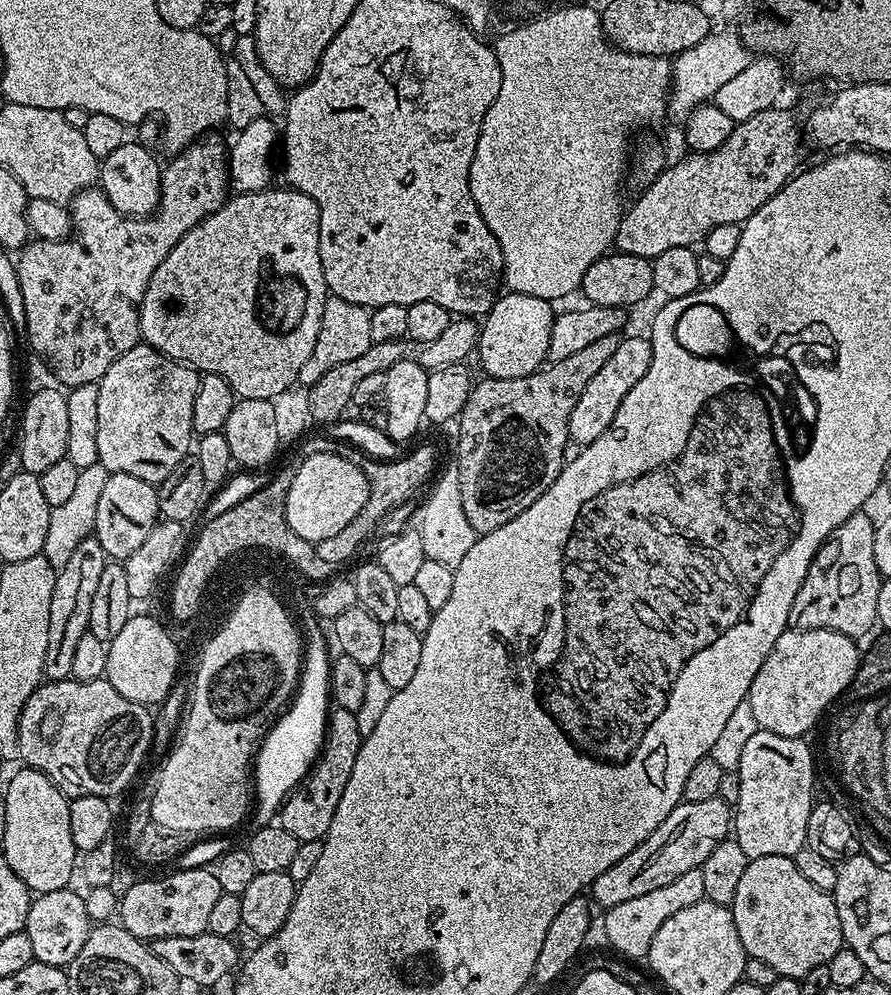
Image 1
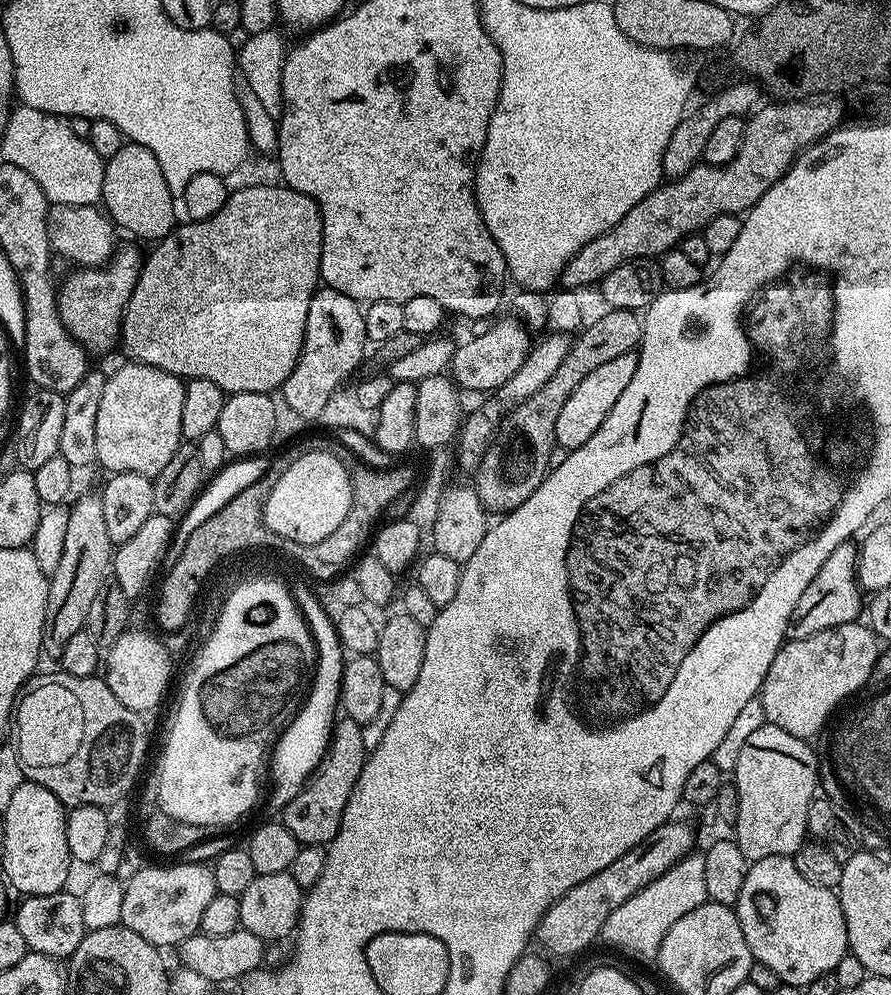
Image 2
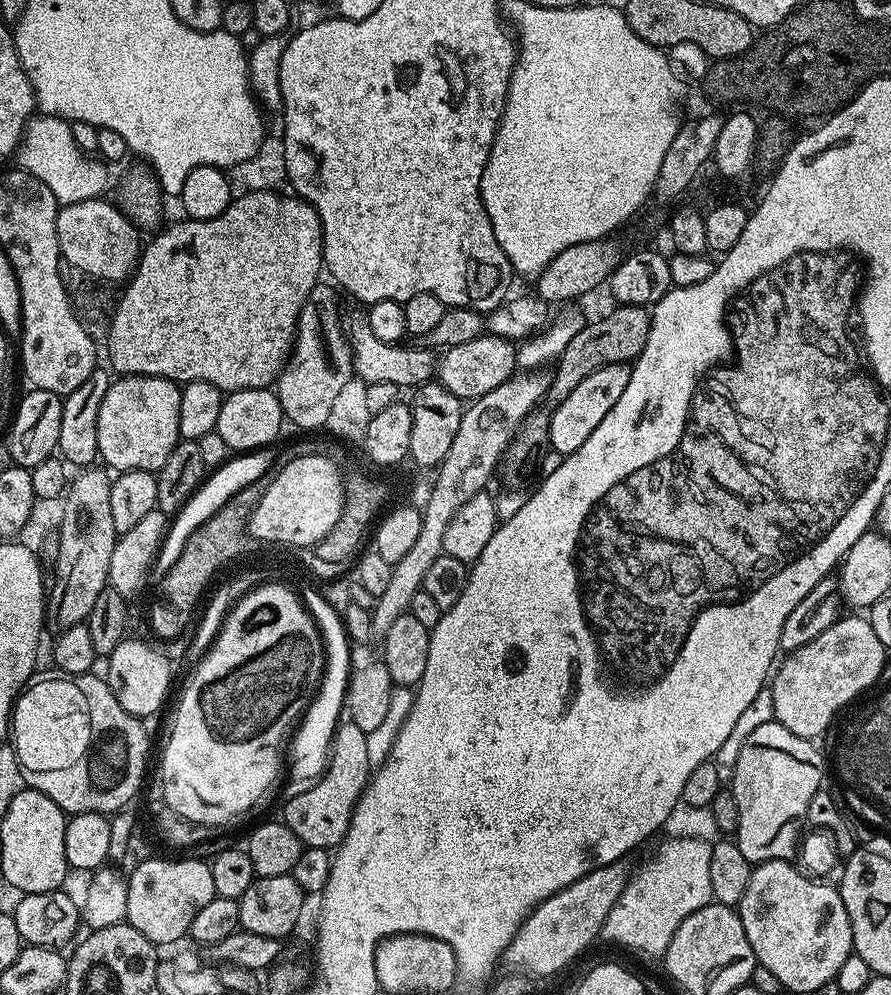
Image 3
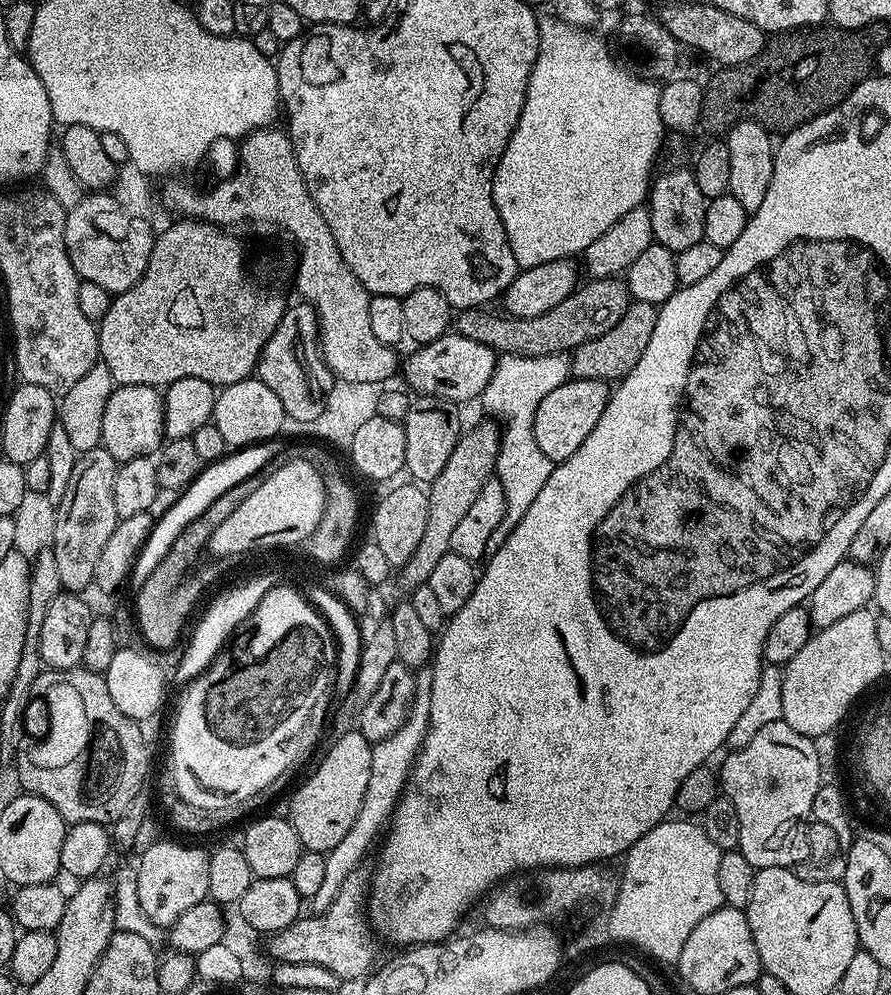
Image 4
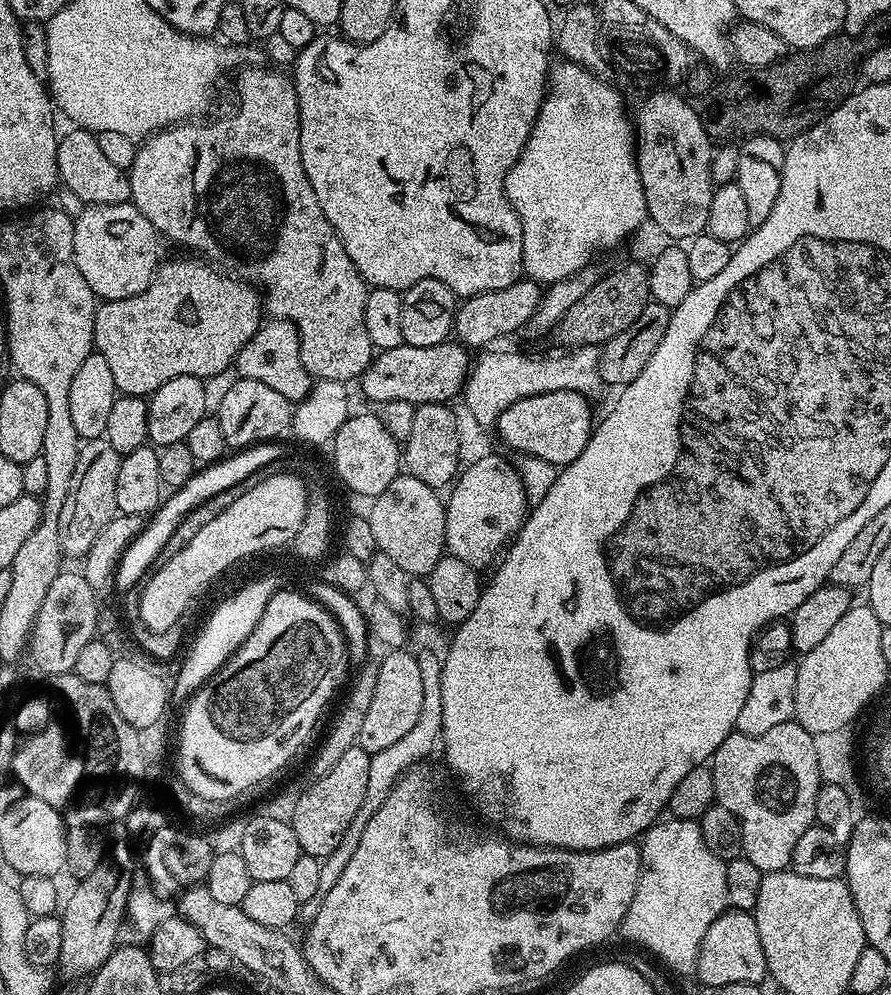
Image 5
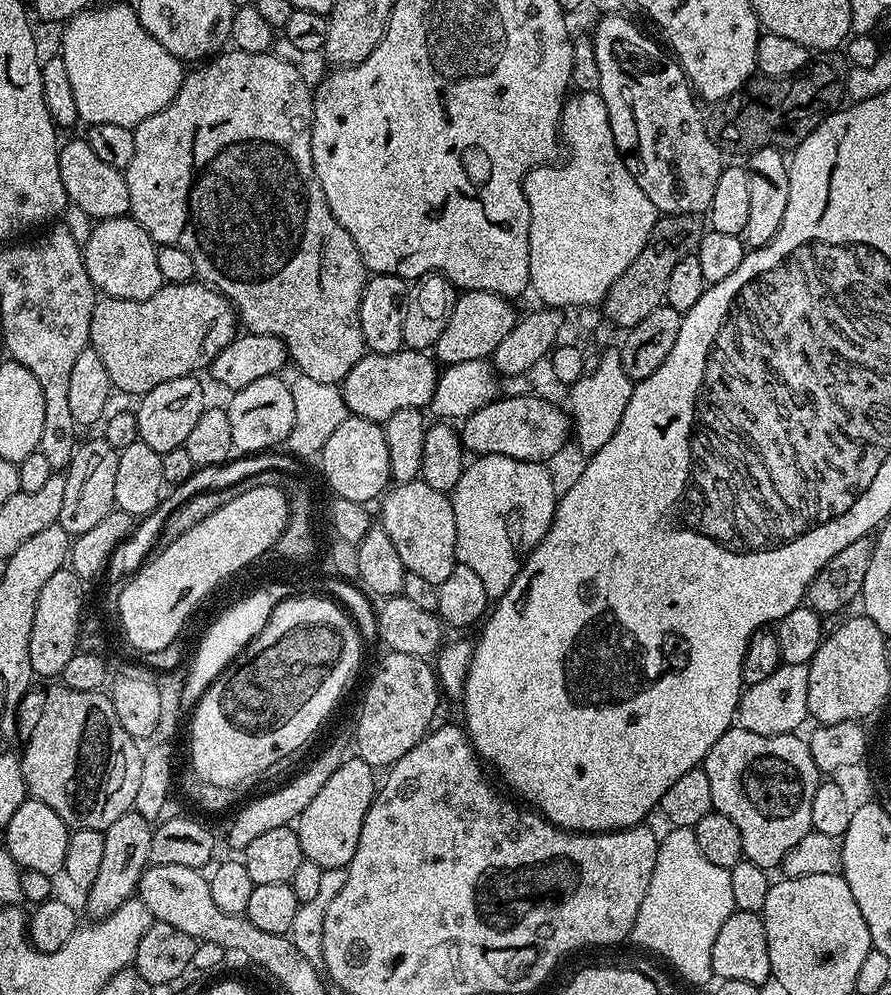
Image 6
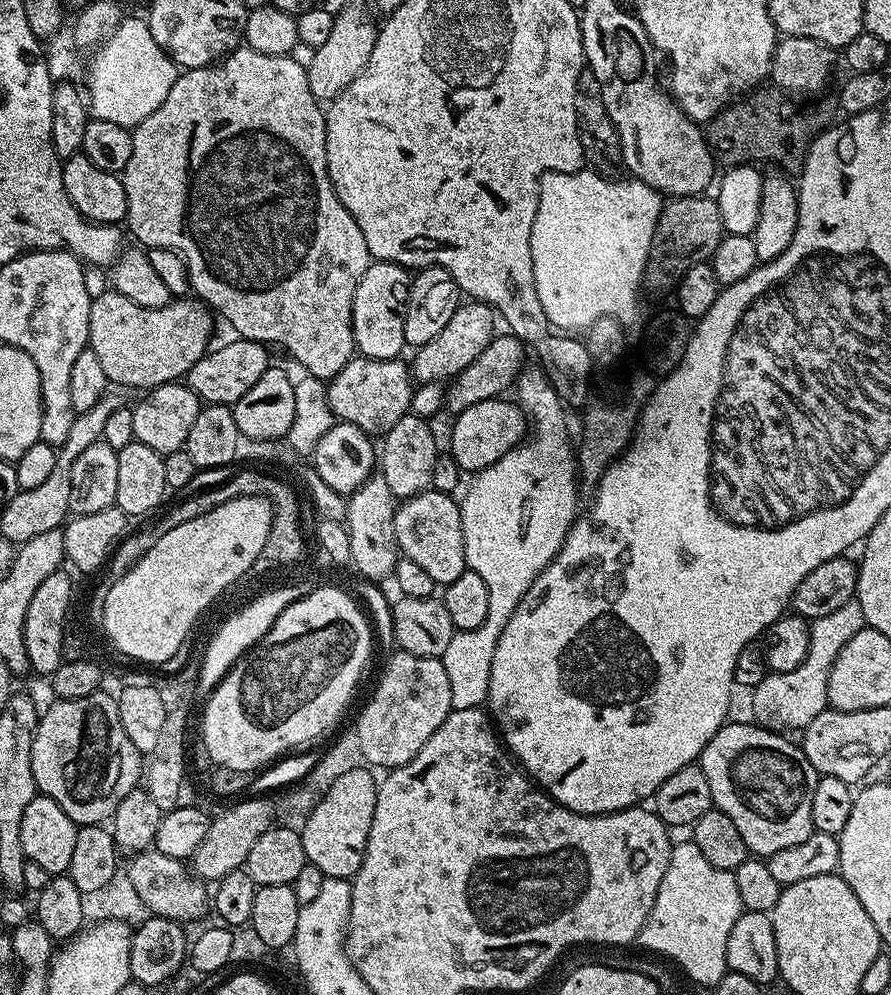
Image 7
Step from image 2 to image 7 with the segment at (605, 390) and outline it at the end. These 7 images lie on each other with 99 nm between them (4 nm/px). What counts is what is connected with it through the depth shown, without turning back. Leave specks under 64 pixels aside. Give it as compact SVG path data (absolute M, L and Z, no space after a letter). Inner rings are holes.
M508 398L483 400L474 402L474 406L466 406L466 410L455 413L452 424L452 448L450 455L458 465L461 473L475 474L486 466L498 462L510 449L515 448L525 439L530 424L519 403Z

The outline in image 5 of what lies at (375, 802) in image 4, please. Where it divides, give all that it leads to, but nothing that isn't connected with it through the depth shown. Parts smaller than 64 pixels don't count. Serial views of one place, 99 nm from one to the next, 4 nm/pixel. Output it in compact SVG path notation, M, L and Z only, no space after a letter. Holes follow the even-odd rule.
M424 648L421 652L415 653L418 662L418 670L422 673L422 714L418 714L418 722L414 722L414 727L406 733L403 738L398 738L391 746L386 746L386 750L378 750L370 755L370 779L366 782L366 798L362 798L362 806L358 814L354 814L354 822L346 830L346 834L338 842L336 849L329 856L323 857L322 874L318 877L318 894L310 898L310 902L300 905L300 916L305 921L311 922L314 914L318 914L318 906L322 906L322 898L330 894L330 890L342 878L342 870L350 863L350 857L354 854L354 849L358 846L358 838L362 838L362 830L366 830L366 822L374 818L378 806L386 802L394 785L403 778L404 773L421 762L429 759L428 755L432 751L437 751L442 740L442 666L444 665L441 653L435 652L432 648Z

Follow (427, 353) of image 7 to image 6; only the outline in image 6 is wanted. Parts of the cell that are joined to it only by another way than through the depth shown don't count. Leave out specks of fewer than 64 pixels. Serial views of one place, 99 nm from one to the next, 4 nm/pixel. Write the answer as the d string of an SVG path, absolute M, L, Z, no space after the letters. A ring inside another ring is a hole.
M461 291L454 302L454 310L450 314L450 322L446 322L446 330L438 334L438 342L434 356L441 365L483 360L491 357L492 351L514 330L518 319L518 311L511 299L493 292Z

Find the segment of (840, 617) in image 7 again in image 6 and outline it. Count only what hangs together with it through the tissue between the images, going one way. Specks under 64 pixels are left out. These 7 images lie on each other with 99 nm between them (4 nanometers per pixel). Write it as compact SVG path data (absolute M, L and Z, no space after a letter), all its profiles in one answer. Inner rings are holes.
M781 663L780 667L770 674L770 678L762 678L762 682L754 682L747 685L740 694L740 707L736 710L736 720L739 727L750 730L754 734L766 734L767 736L786 736L795 733L796 728L809 719L808 714L808 666L807 664Z

